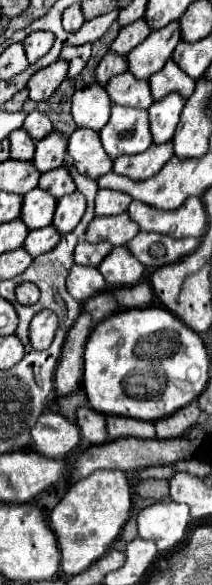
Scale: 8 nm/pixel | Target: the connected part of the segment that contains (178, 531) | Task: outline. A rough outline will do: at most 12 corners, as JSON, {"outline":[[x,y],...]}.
{"outline":[[153,503],[137,517],[139,537],[173,549],[189,525],[181,503]]}

